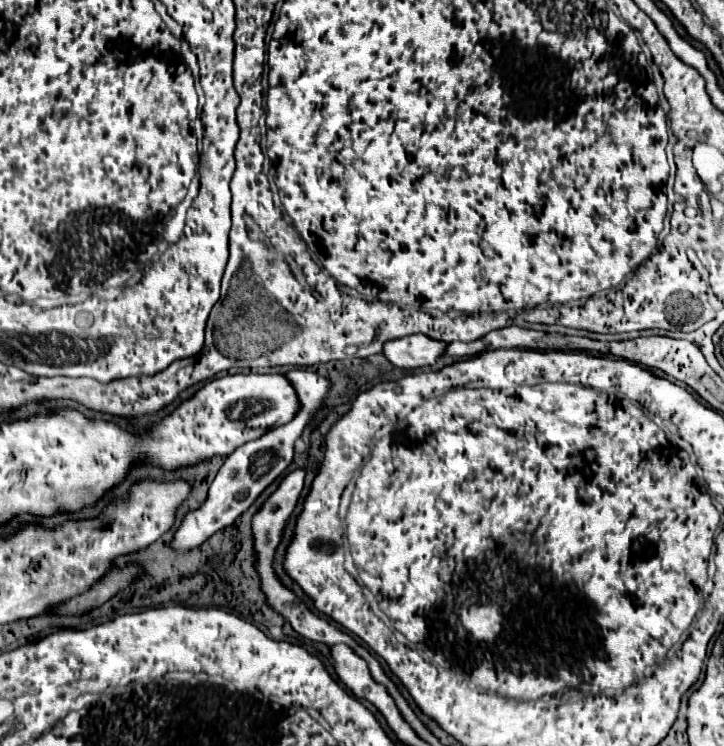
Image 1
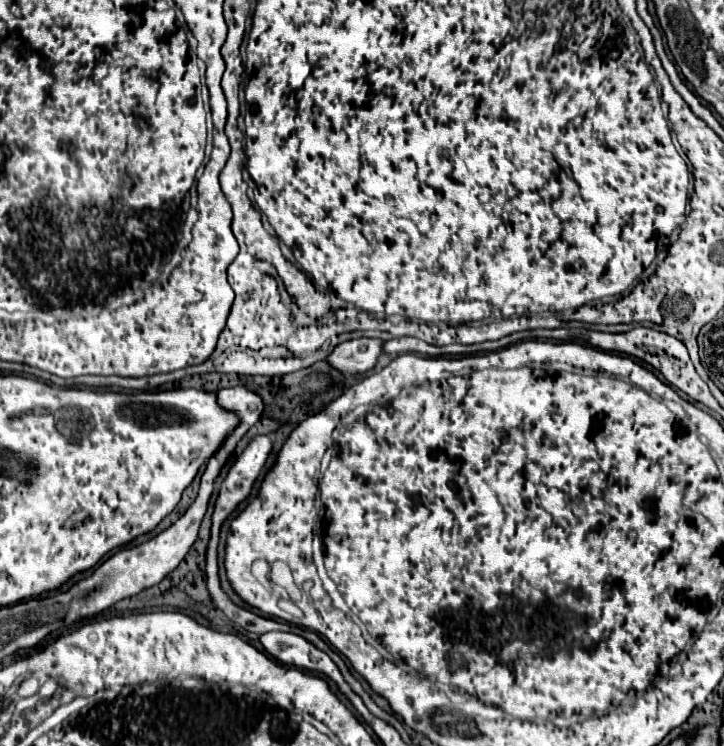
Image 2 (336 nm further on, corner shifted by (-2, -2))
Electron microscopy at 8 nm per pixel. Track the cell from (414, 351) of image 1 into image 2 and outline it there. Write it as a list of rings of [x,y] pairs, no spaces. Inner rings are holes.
[[[356,338],[344,344],[338,344],[330,354],[328,362],[346,374],[368,372],[376,366],[378,356],[382,354],[384,340],[380,338]]]

